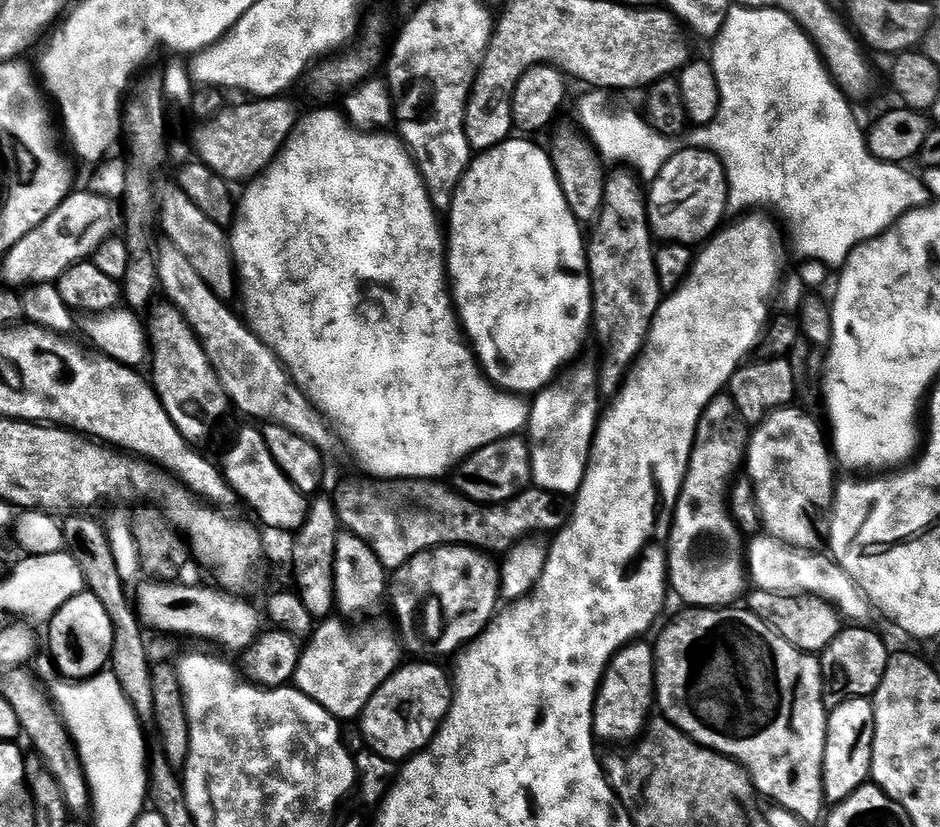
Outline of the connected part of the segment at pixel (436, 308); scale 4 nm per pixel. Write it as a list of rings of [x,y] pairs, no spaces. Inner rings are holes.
[[[312,112],[308,117],[301,119],[284,144],[284,149],[273,160],[267,172],[259,177],[258,182],[247,185],[244,192],[244,201],[239,201],[238,211],[235,213],[234,223],[230,228],[230,249],[232,259],[238,265],[238,288],[244,291],[244,312],[242,319],[251,328],[252,333],[261,340],[277,358],[280,359],[284,369],[288,372],[288,378],[296,385],[296,389],[312,404],[313,408],[324,418],[325,421],[340,435],[340,440],[352,451],[352,456],[365,468],[367,475],[381,480],[434,480],[443,477],[447,468],[455,469],[461,462],[474,455],[476,451],[489,446],[490,443],[498,442],[507,436],[515,436],[523,433],[529,427],[530,404],[523,395],[501,390],[484,374],[480,367],[480,361],[476,359],[476,353],[460,323],[460,317],[456,314],[456,305],[452,303],[452,290],[448,279],[448,265],[446,263],[446,236],[443,231],[428,232],[428,208],[430,209],[430,193],[420,177],[420,169],[412,155],[408,151],[399,135],[387,136],[384,130],[361,130],[359,127],[351,128],[348,120],[340,112]]]

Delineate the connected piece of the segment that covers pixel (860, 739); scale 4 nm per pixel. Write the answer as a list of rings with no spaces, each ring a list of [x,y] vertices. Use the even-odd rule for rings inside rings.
[[[871,699],[847,700],[828,713],[826,754],[824,755],[824,799],[835,806],[848,800],[872,775],[874,750],[874,710]]]

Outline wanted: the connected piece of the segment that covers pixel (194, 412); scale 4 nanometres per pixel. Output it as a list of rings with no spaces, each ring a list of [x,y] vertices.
[[[171,302],[151,305],[152,313],[146,316],[146,331],[150,341],[150,383],[155,388],[166,414],[189,440],[204,440],[216,428],[216,423],[230,410],[230,399],[215,366],[190,322]]]

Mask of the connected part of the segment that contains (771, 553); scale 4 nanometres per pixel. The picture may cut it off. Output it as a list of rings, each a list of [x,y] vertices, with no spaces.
[[[765,535],[763,537],[763,539],[764,539],[764,544],[756,544],[753,546],[753,548],[751,545],[750,557],[748,560],[751,579],[754,581],[754,584],[757,584],[755,587],[757,589],[759,589],[759,591],[774,592],[774,593],[781,594],[781,595],[809,594],[809,595],[813,595],[813,596],[821,596],[821,597],[823,597],[824,600],[827,600],[829,604],[835,605],[835,607],[837,608],[837,611],[840,613],[841,617],[848,619],[848,616],[849,616],[849,618],[852,619],[849,621],[852,621],[852,622],[867,621],[864,619],[867,618],[868,612],[870,613],[870,605],[869,605],[868,599],[860,593],[859,586],[857,584],[855,584],[854,581],[850,578],[850,574],[846,574],[846,570],[842,570],[842,566],[835,559],[833,559],[833,557],[831,555],[828,555],[829,557],[820,556],[820,555],[824,555],[824,554],[817,554],[816,552],[806,552],[806,551],[804,551],[803,548],[792,548],[790,545],[783,544],[782,541],[776,540],[775,538],[773,538],[773,536],[769,536],[769,535]]]

